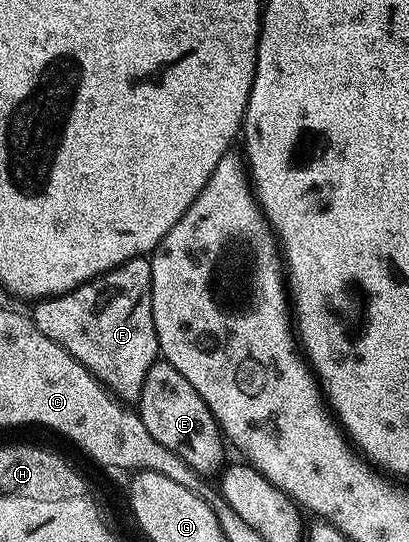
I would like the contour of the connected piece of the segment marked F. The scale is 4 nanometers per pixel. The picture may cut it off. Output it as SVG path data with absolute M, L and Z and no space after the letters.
M149 258L130 259L119 267L81 283L63 295L33 304L36 329L89 369L110 394L127 405L137 404L144 377L159 358L156 325L152 321L152 269Z

